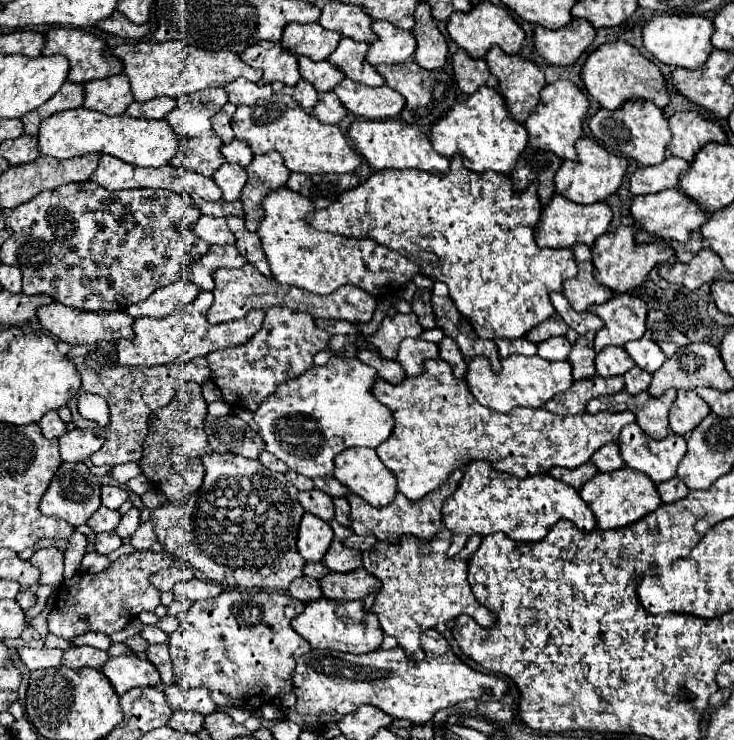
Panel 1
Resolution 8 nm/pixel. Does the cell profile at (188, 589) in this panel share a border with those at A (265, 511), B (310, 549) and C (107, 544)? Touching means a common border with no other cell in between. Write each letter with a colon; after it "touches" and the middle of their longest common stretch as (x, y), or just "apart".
A: touches (212, 581)
B: apart
C: apart

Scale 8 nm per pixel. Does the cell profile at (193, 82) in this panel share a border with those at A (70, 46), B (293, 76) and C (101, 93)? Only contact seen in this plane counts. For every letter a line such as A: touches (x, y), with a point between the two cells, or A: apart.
A: touches (114, 56)
B: touches (251, 66)
C: touches (129, 84)

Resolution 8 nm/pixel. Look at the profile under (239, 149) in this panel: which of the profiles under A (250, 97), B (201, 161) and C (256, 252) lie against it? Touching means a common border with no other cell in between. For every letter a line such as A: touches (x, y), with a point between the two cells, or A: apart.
A: apart
B: touches (221, 153)
C: apart

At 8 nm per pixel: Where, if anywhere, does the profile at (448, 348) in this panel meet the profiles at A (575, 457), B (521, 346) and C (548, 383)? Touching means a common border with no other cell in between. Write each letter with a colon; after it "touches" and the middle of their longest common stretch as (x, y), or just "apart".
A: touches (451, 368)
B: apart
C: touches (466, 369)

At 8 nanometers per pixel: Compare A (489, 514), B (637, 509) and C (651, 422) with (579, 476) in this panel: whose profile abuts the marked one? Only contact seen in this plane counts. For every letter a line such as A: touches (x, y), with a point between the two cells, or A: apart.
A: touches (563, 481)
B: touches (589, 479)
C: apart

